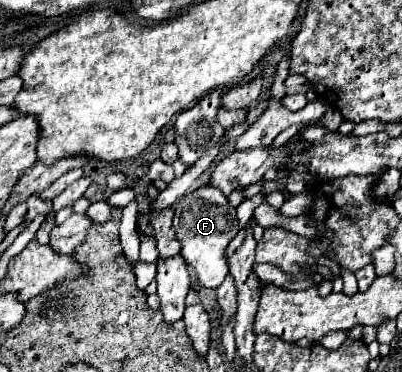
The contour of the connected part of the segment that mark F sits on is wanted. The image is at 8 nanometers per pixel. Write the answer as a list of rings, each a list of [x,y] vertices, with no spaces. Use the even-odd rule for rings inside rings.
[[[199,186],[197,190],[185,194],[173,204],[175,218],[173,218],[173,230],[175,238],[181,242],[181,256],[185,264],[193,270],[197,276],[197,282],[205,288],[217,288],[229,274],[227,264],[227,246],[237,234],[237,212],[227,202],[221,190],[213,190],[209,186]]]

